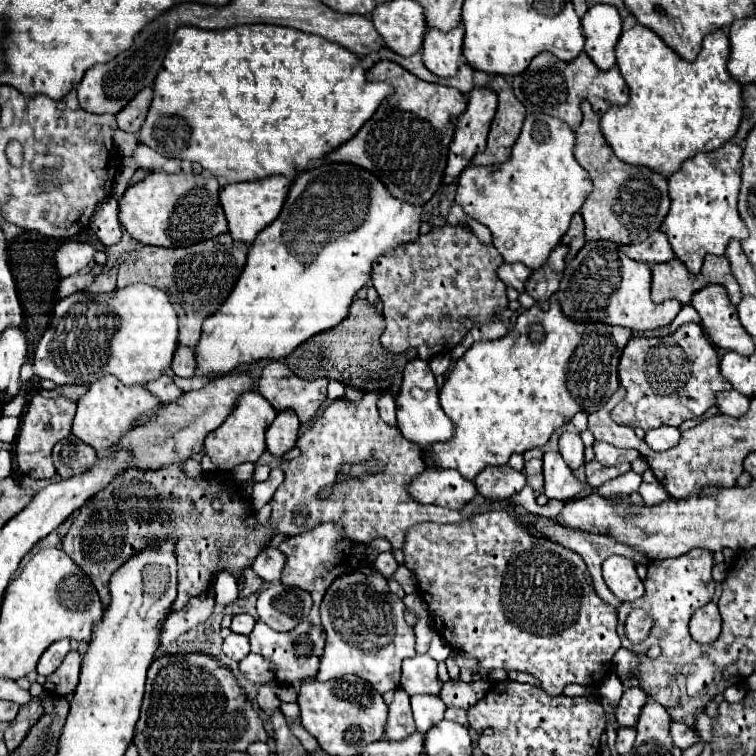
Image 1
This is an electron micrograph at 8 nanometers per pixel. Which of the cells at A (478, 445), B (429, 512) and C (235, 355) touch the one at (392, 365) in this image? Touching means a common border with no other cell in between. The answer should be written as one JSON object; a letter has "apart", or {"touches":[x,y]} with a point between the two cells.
{"A":"apart","B":{"touches":[372,392]},"C":{"touches":[325,330]}}

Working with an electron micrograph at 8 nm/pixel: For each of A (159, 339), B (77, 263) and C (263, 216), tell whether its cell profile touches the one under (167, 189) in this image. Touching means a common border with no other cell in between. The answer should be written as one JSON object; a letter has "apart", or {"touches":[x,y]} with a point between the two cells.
{"A":"apart","B":"apart","C":{"touches":[223,209]}}

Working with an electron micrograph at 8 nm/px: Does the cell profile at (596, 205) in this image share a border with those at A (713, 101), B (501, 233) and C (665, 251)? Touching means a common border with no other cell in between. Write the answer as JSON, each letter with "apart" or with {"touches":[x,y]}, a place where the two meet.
{"A":{"touches":[625,161]},"B":{"touches":[583,169]},"C":{"touches":[642,241]}}

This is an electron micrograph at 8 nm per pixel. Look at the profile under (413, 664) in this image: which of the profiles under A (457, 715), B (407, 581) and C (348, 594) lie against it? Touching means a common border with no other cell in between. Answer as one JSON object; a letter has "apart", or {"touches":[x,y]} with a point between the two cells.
{"A":"apart","B":"apart","C":{"touches":[400,667]}}

